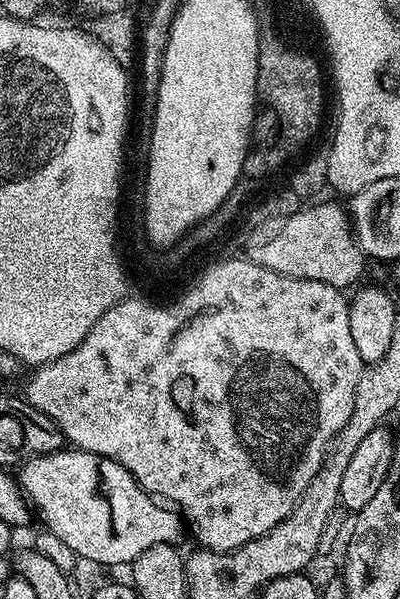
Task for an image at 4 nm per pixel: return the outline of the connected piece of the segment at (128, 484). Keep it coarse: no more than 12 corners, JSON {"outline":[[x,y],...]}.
{"outline":[[34,456],[16,479],[54,540],[130,566],[184,521],[112,458]]}

